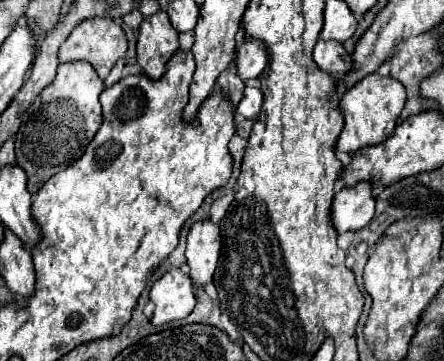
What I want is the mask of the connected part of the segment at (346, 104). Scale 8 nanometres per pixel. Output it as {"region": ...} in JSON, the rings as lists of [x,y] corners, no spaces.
{"region":[[[371,74],[359,80],[341,98],[341,114],[345,118],[345,126],[337,138],[335,150],[353,154],[363,146],[385,142],[395,130],[403,104],[405,104],[405,88],[399,80],[389,78],[389,76],[383,78],[379,74]]]}

